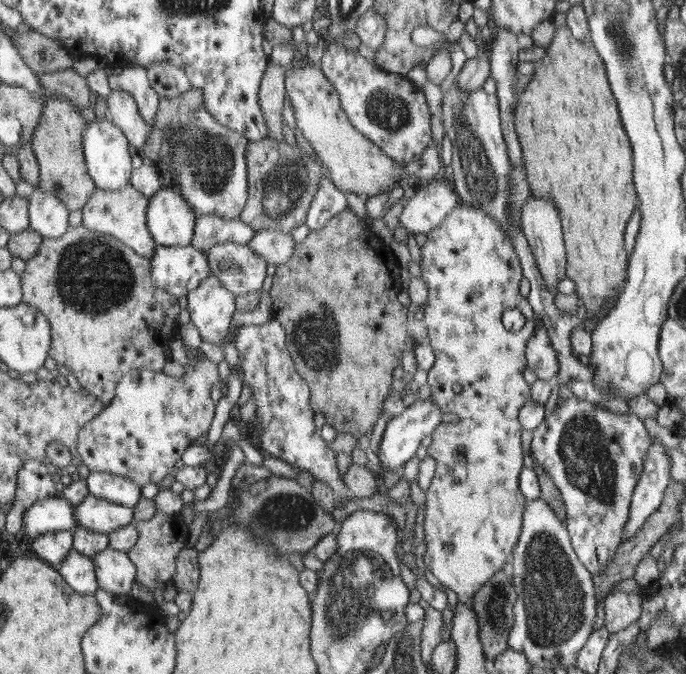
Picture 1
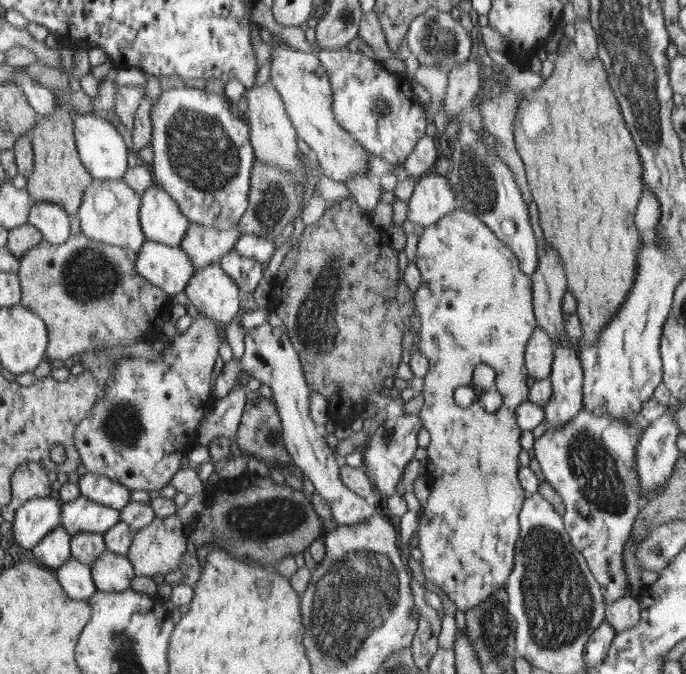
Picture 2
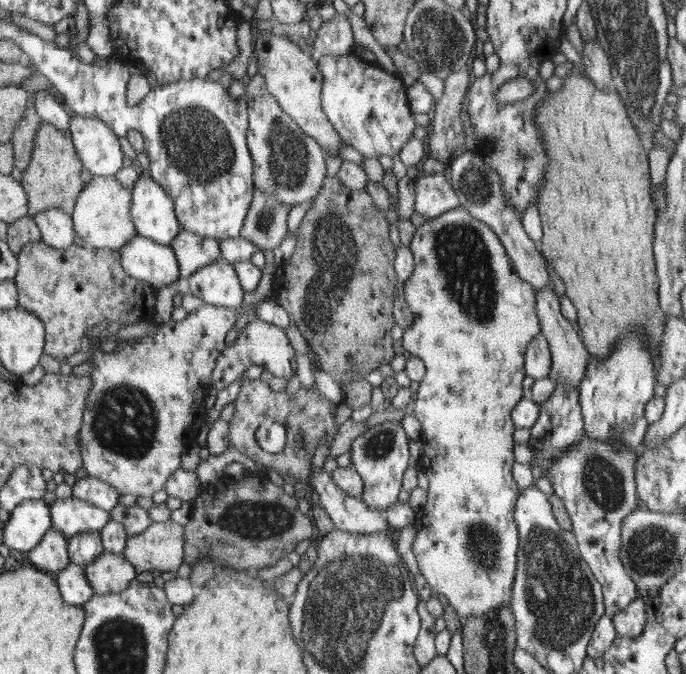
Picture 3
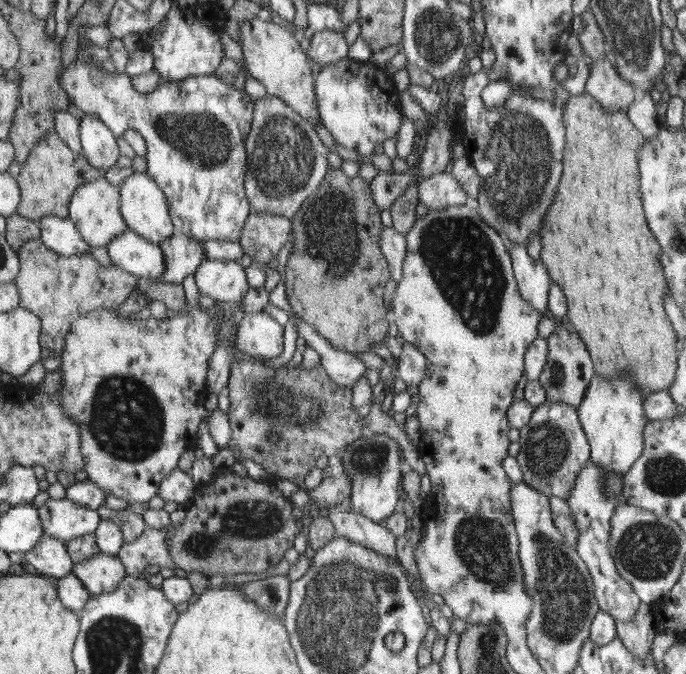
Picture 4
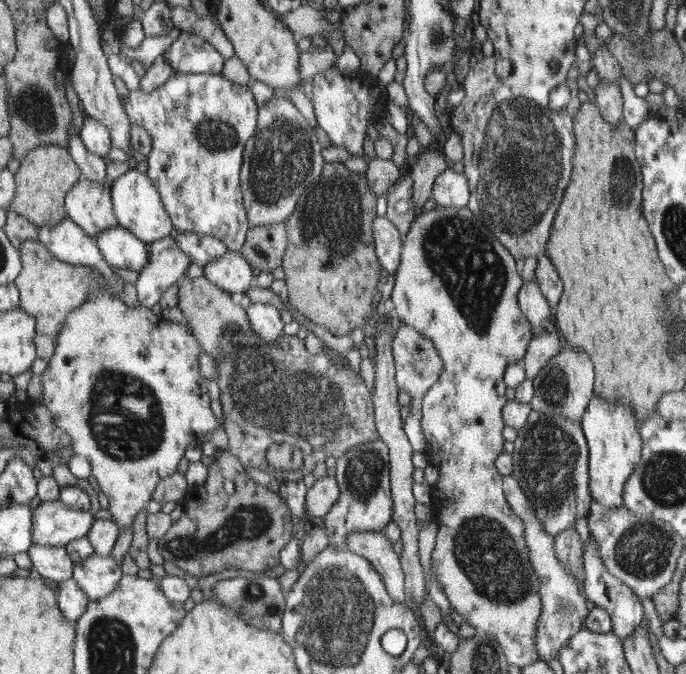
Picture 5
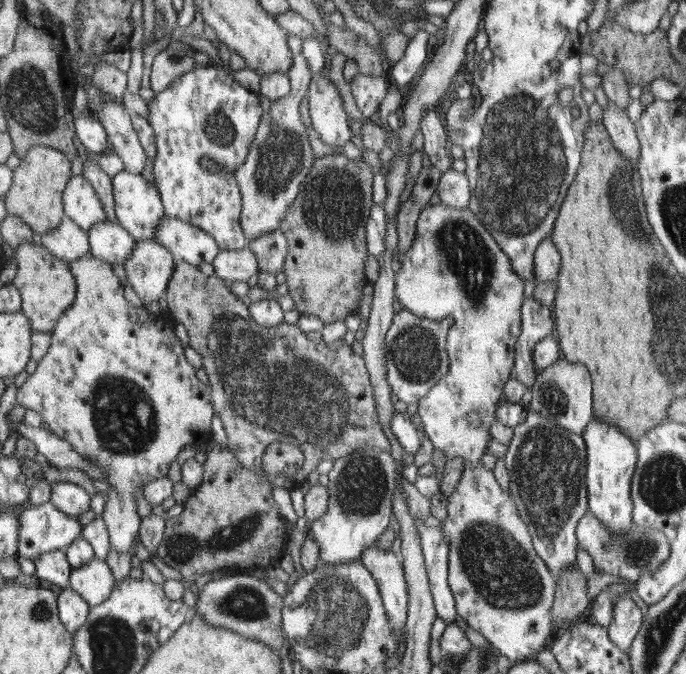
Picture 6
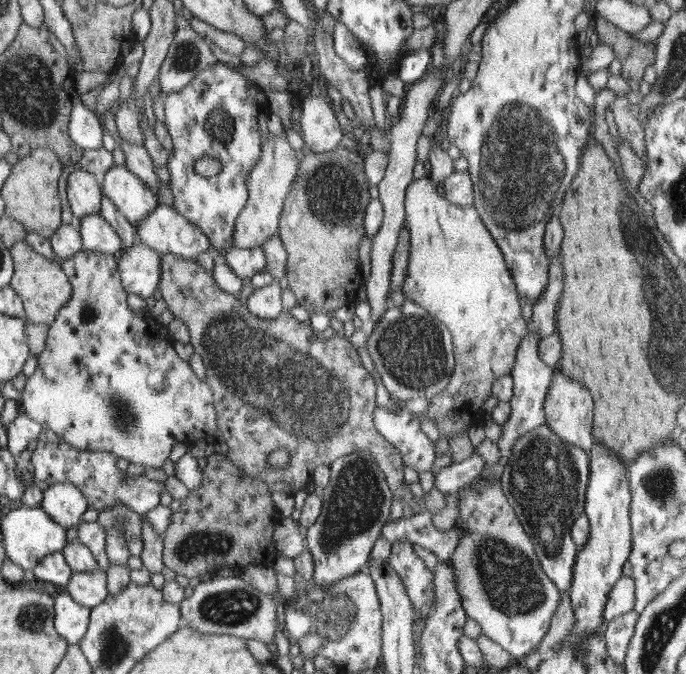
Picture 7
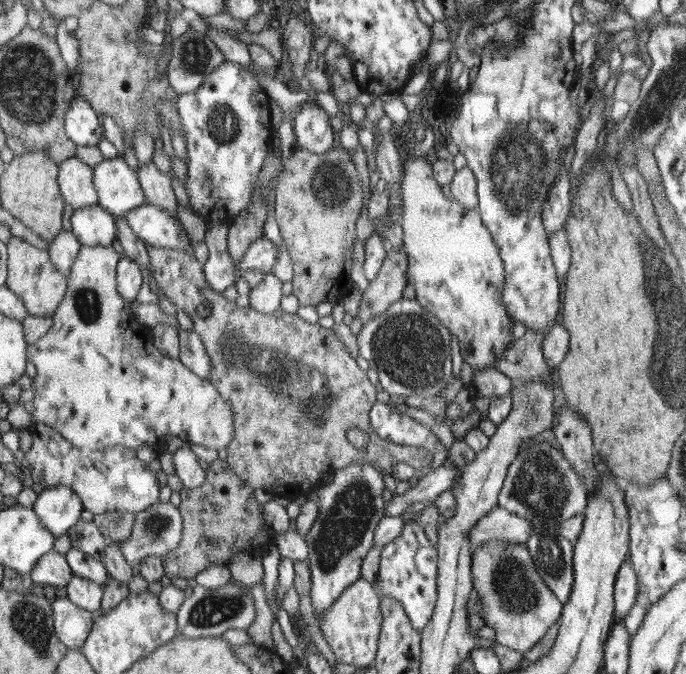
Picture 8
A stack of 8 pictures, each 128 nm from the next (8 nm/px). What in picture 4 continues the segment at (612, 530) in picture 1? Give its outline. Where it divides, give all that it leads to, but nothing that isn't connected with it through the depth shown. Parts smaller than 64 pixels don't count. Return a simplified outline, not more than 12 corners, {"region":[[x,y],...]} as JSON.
{"region":[[593,459],[564,498],[599,611],[628,621],[641,601],[610,556],[623,476]]}

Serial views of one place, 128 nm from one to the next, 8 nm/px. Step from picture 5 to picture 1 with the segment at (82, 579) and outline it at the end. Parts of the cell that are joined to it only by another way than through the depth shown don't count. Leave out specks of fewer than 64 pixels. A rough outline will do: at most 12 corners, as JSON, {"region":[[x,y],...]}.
{"region":[[109,547],[92,560],[99,588],[131,592],[137,568]]}

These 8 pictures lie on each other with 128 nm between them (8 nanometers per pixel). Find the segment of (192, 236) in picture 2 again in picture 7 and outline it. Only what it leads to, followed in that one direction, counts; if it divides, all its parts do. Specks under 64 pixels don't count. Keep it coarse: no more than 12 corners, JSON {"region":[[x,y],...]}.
{"region":[[141,240],[122,252],[127,291],[152,302],[161,254]]}

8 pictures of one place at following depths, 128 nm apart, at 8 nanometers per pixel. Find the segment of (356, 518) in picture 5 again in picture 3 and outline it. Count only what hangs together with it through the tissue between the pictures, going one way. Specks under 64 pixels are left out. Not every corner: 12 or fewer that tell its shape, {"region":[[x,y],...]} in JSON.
{"region":[[384,421],[352,442],[360,496],[386,512],[411,458],[400,422]]}

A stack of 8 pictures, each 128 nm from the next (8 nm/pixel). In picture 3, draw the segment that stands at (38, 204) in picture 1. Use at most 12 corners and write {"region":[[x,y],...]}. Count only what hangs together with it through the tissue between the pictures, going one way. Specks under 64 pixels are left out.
{"region":[[57,208],[32,216],[41,240],[66,249],[74,240],[72,218]]}

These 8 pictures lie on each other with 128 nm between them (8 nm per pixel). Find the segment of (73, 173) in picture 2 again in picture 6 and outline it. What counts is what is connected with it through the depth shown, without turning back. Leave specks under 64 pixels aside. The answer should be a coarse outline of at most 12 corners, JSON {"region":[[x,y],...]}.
{"region":[[34,145],[13,170],[7,214],[37,237],[64,218],[72,162]]}

